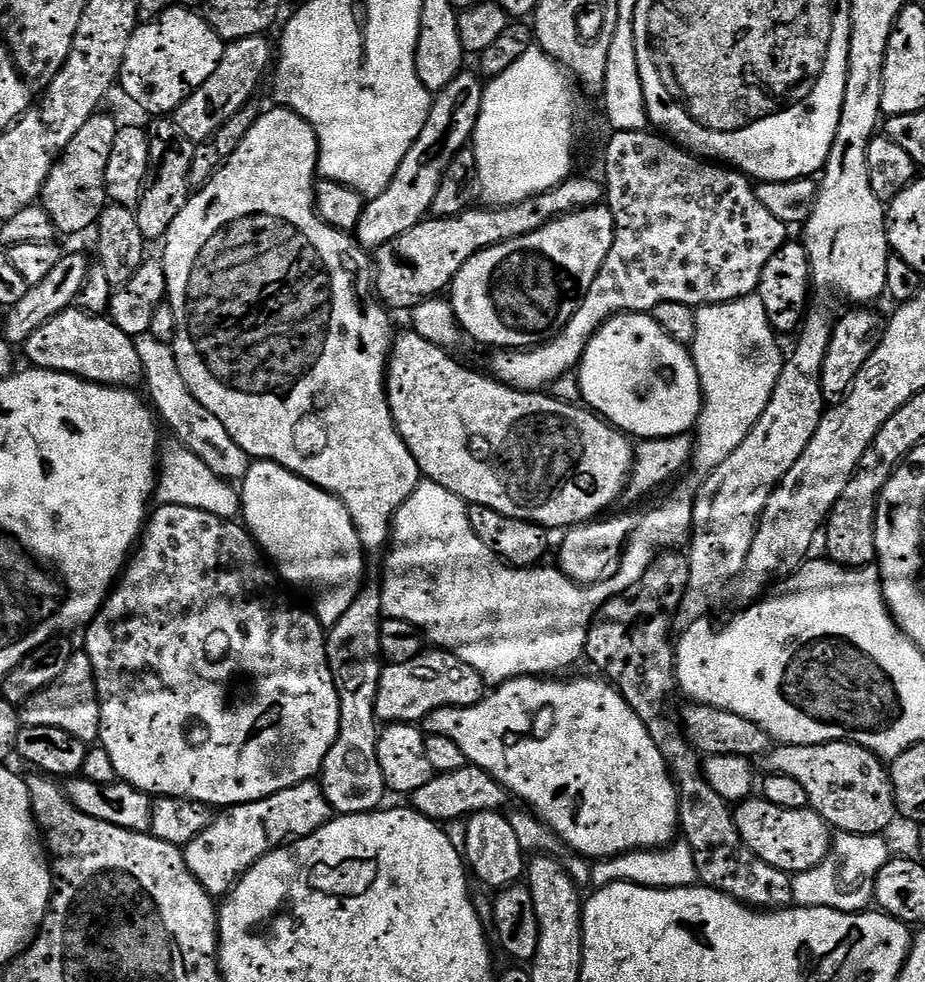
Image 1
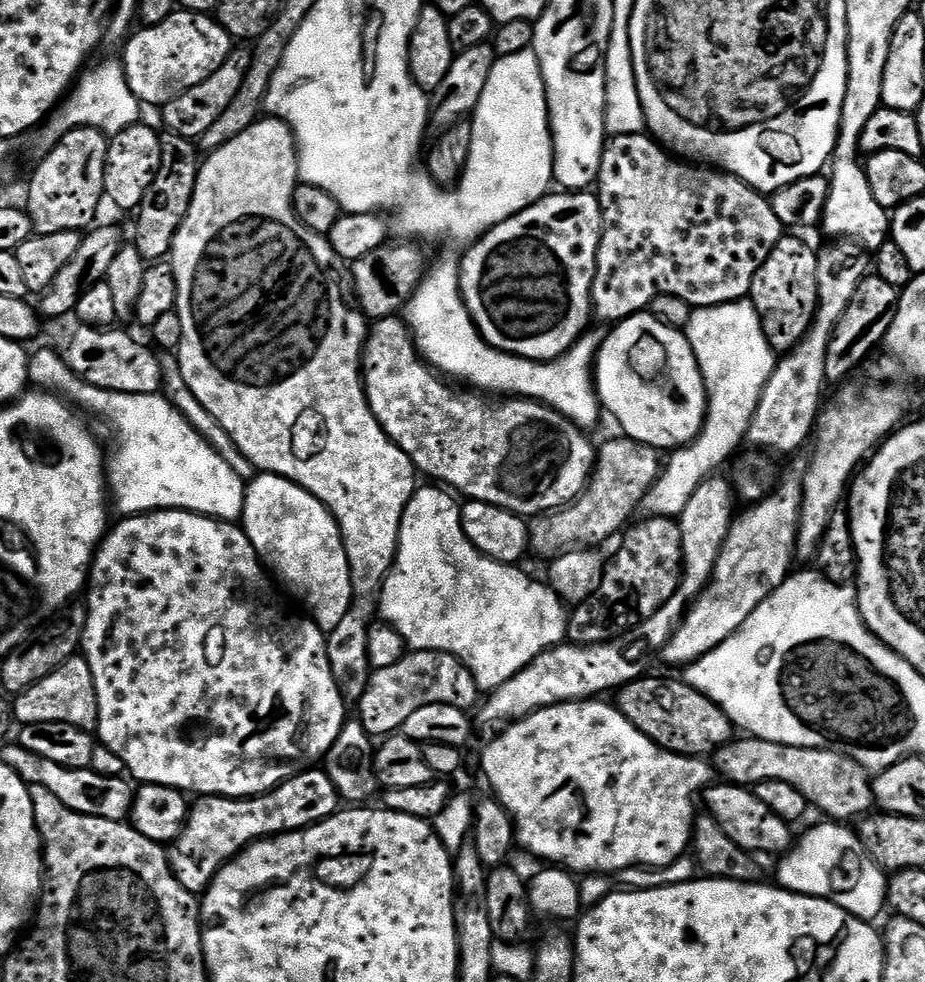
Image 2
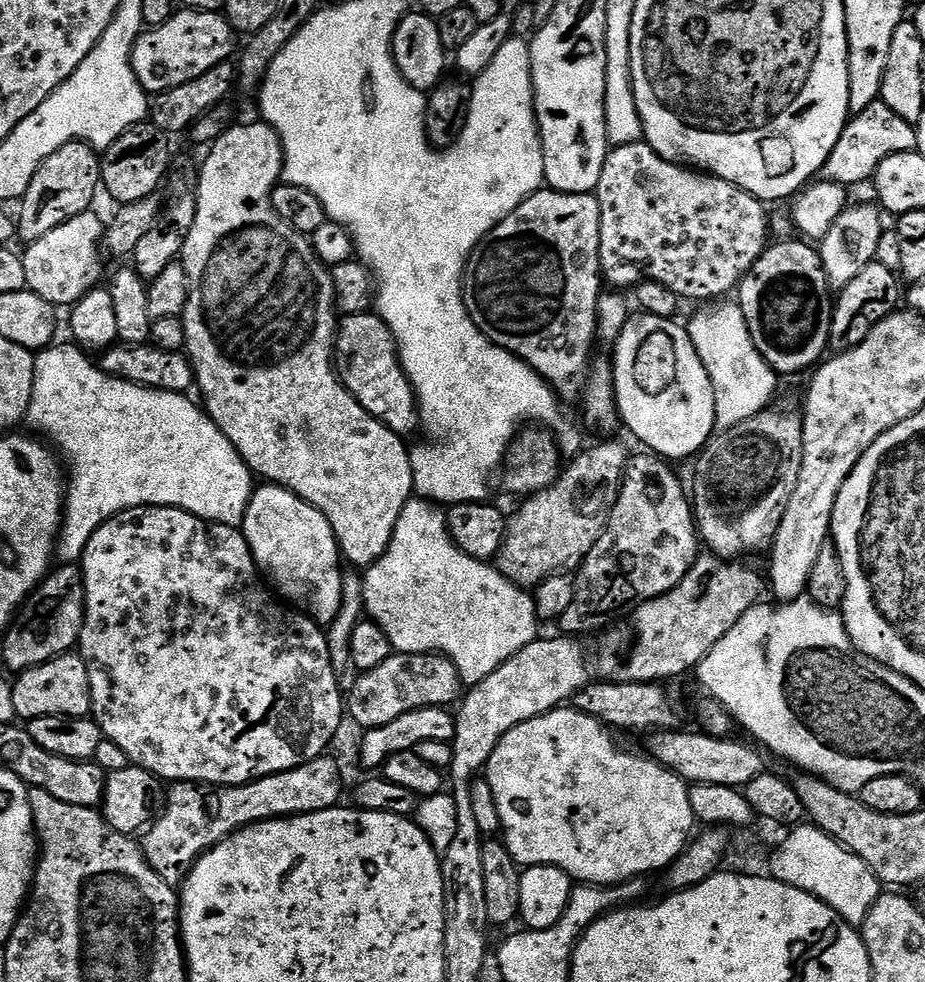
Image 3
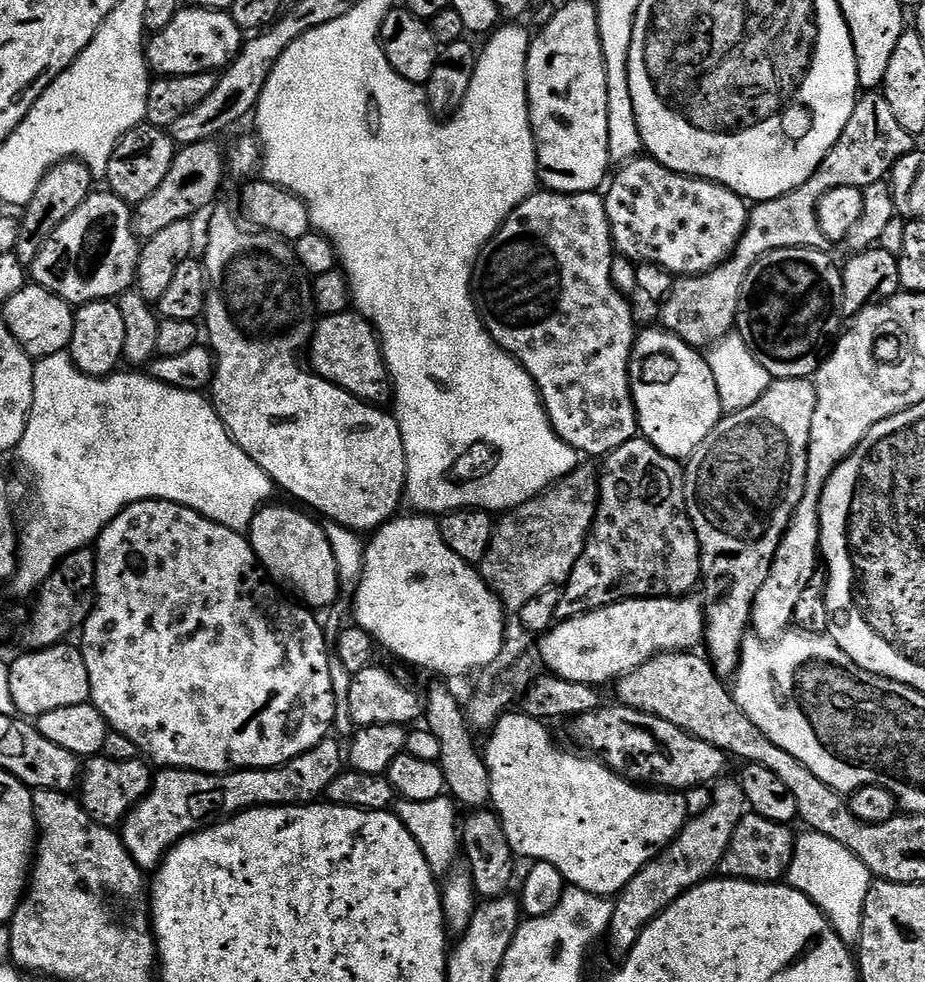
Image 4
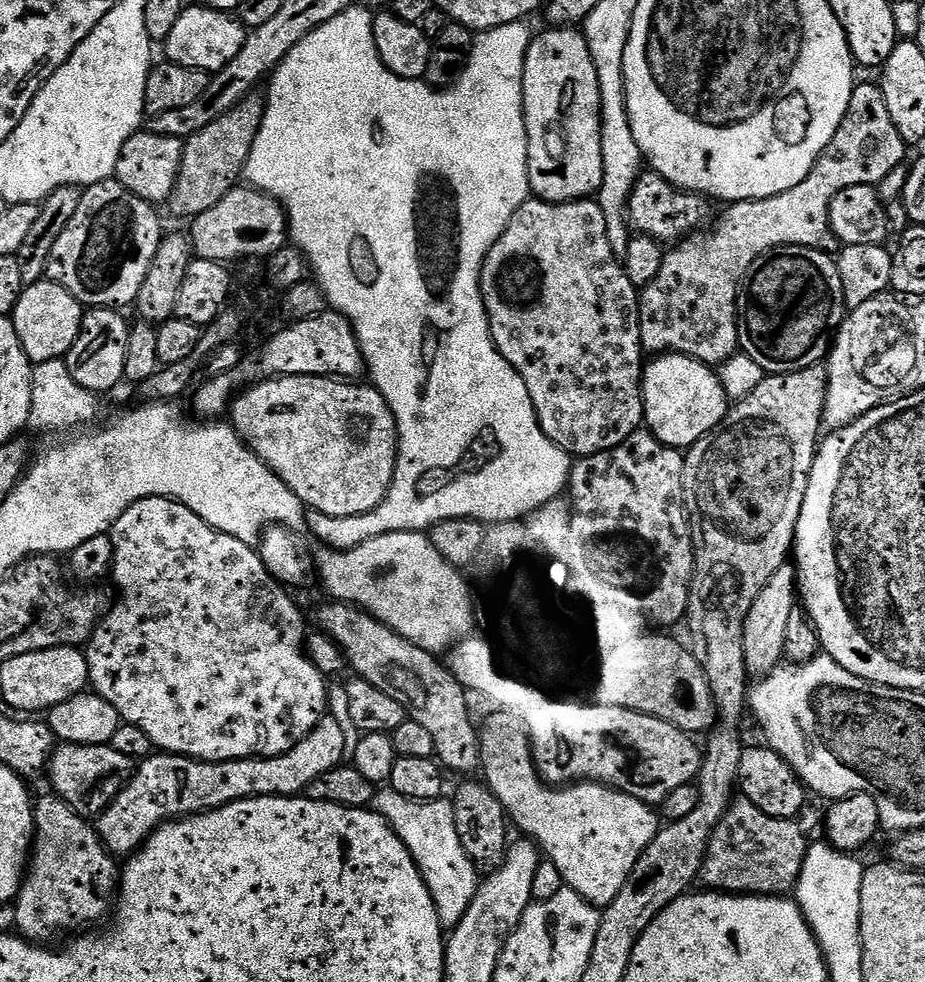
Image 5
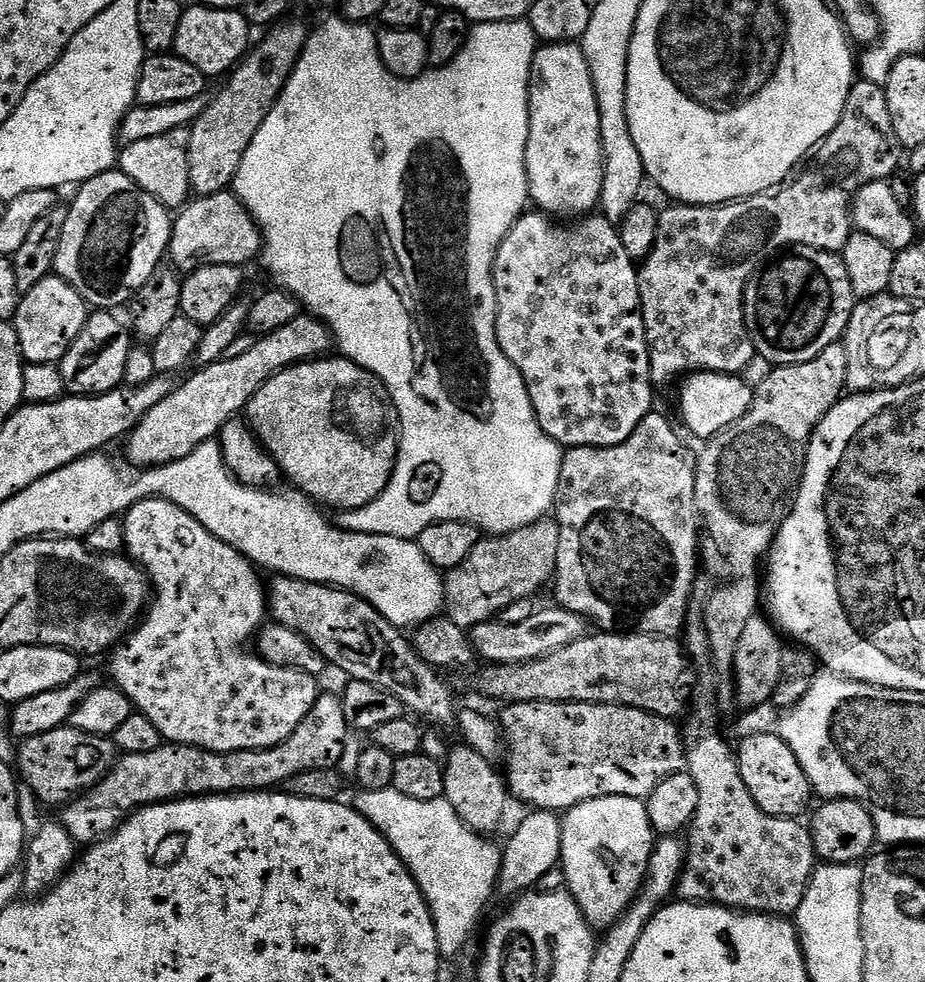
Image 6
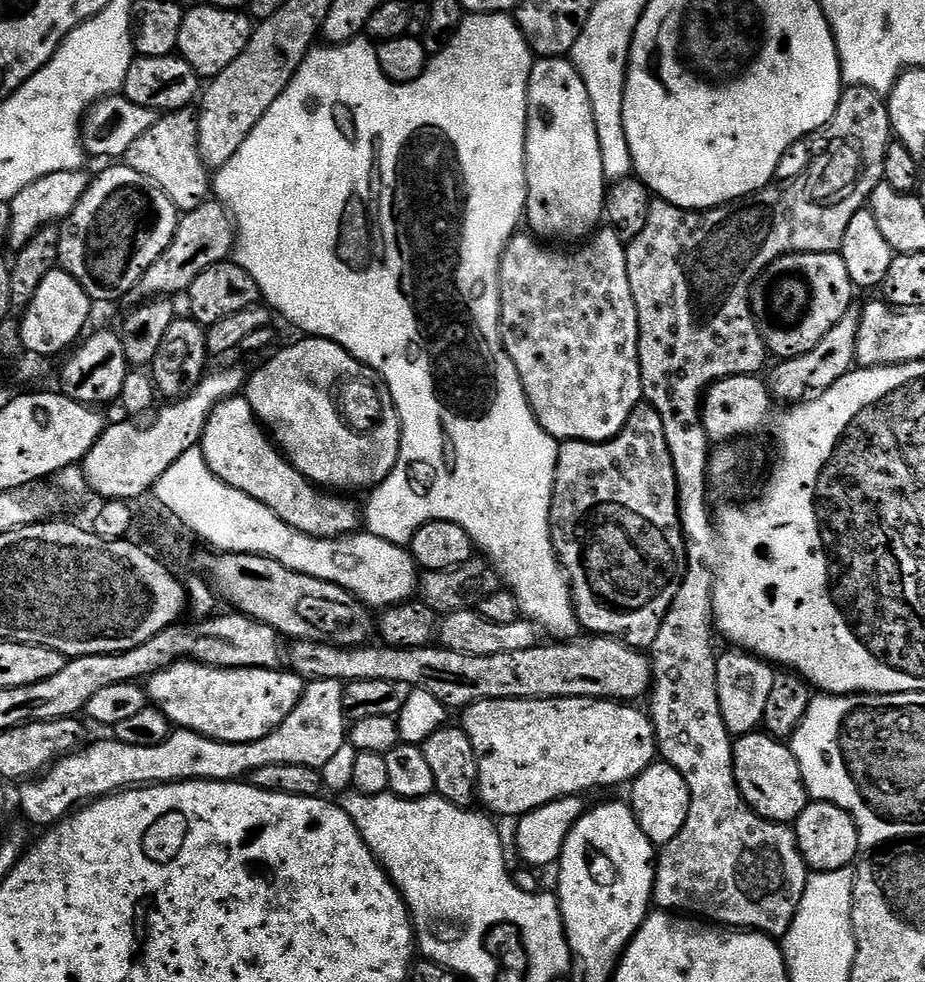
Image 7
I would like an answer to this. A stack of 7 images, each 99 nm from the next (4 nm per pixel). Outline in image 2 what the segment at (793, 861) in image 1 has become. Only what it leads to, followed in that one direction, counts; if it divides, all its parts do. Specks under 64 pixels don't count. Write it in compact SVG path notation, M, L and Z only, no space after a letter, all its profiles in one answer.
M727 782L713 783L711 786L703 789L704 804L707 815L713 816L726 830L726 838L730 838L742 849L753 854L759 852L776 852L783 854L792 847L794 843L793 825L787 824L774 810L769 810L762 802L758 802L755 791L751 787L730 784Z

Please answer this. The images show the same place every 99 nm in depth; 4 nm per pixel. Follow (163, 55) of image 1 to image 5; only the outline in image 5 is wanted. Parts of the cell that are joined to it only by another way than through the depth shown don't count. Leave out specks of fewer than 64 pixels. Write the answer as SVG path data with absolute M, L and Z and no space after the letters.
M199 6L185 7L184 12L170 30L170 38L162 41L162 48L169 61L178 66L186 66L194 70L202 70L209 74L215 74L242 50L246 29L235 15L210 10Z

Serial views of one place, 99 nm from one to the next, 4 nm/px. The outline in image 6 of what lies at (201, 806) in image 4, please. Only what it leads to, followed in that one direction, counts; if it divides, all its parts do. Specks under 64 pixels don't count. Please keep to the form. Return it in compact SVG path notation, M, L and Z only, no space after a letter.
M317 695L314 706L302 722L298 722L298 730L290 734L278 746L273 748L255 748L241 752L211 752L185 744L161 744L158 750L150 750L150 754L121 755L112 769L99 780L93 788L68 801L59 809L58 822L76 841L77 845L90 846L97 840L115 831L137 808L146 804L161 804L164 800L179 800L186 796L207 796L209 794L227 794L229 792L259 792L283 786L294 774L302 774L302 770L315 768L336 768L342 757L346 734L350 731L344 723L344 711L339 695Z

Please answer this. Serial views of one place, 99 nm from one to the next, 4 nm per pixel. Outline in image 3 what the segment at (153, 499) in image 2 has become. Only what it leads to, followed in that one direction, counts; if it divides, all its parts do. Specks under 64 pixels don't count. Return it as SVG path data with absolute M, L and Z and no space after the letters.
M53 343L51 346L40 349L35 353L34 362L34 386L32 387L32 397L26 417L27 423L32 423L40 432L45 432L49 436L47 439L62 453L66 461L66 499L62 513L62 523L60 526L60 535L58 537L58 556L64 562L76 562L81 559L90 542L92 535L102 527L112 516L117 516L120 512L128 508L147 508L149 506L159 506L161 508L181 508L184 512L194 514L205 522L214 524L230 524L240 526L244 523L244 515L248 509L248 503L252 501L254 491L254 473L249 468L248 463L238 454L238 450L218 430L218 426L208 417L207 411L199 403L196 404L187 395L179 392L163 392L157 388L143 388L129 380L122 380L119 376L108 376L95 363L90 361L89 353L75 343L68 344Z

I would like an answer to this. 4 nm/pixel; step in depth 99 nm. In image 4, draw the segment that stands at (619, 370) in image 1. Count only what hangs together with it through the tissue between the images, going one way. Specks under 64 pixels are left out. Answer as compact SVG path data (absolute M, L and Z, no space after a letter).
M659 326L648 328L645 332L643 329L637 335L636 345L632 347L630 378L632 379L632 401L636 407L636 423L639 431L642 433L643 439L649 440L659 452L666 454L672 460L687 461L692 452L698 450L698 446L702 446L706 434L710 434L710 430L714 430L714 426L722 419L722 409L720 407L720 399L718 398L718 386L714 386L714 374L710 374L710 366L708 365L707 359L697 349L692 348L686 342L682 342L682 338L678 338L674 334L664 331Z

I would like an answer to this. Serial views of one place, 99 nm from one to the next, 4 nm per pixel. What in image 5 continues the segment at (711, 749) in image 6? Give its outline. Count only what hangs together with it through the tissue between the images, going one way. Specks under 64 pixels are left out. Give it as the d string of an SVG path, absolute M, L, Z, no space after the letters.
M743 794L737 795L712 832L699 879L725 894L787 897L800 880L810 847L798 825L796 820L770 818Z

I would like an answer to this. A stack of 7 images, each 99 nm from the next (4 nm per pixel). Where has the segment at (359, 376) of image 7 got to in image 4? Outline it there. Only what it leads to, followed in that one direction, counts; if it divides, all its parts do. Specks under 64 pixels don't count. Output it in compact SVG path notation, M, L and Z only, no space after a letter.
M217 207L211 213L212 221L208 224L208 245L204 248L202 263L204 272L208 275L208 293L204 303L204 315L202 317L203 327L206 329L206 340L216 357L216 373L212 379L210 389L210 399L216 408L216 413L220 421L226 426L226 430L232 436L232 440L237 446L247 454L272 480L277 489L289 492L301 505L307 506L313 513L335 522L342 528L348 528L357 534L371 534L377 528L387 524L389 520L397 515L400 500L405 499L404 483L406 482L406 454L404 453L404 443L400 427L395 415L384 413L383 407L375 404L367 404L365 400L360 400L356 396L351 396L346 390L342 390L337 384L332 384L328 380L323 380L315 372L307 367L300 368L296 361L296 355L305 351L306 345L312 338L314 327L314 308L311 303L304 304L305 298L311 297L313 281L307 272L304 271L300 260L296 256L296 249L289 241L283 240L280 236L275 236L269 232L259 230L249 230L243 228L238 221L232 217L232 212L228 208Z

